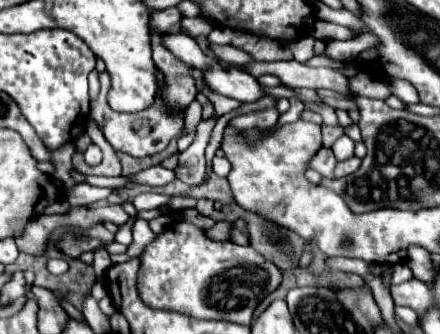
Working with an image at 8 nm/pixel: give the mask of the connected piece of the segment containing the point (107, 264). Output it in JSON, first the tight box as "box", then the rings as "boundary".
{"box":[94,248,113,277],"boundary":[[[105,248],[98,249],[94,255],[94,270],[97,277],[104,277],[104,273],[113,265],[110,254]]]}

